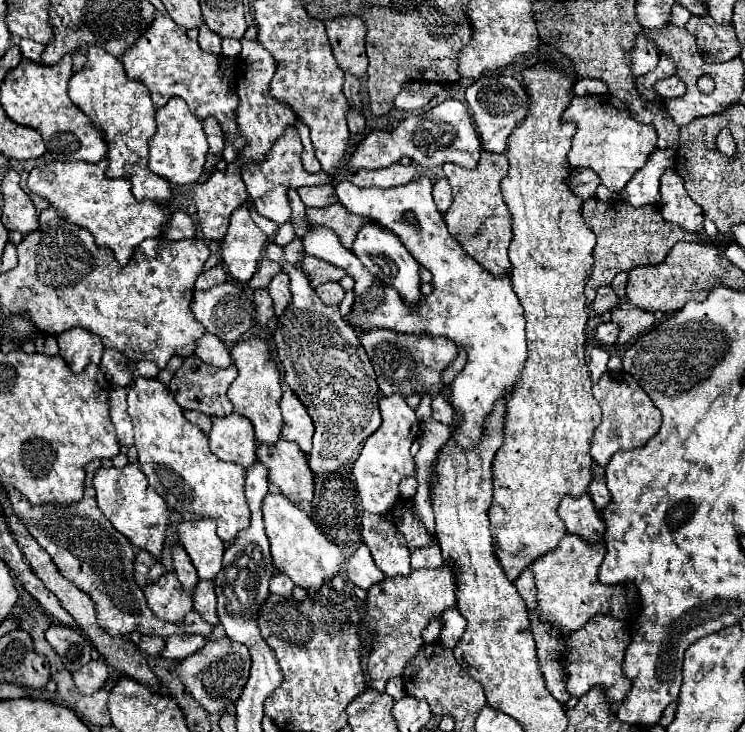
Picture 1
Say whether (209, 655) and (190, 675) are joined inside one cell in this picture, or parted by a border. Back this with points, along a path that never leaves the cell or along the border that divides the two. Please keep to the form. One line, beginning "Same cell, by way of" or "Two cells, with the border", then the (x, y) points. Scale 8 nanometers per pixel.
Same cell, by way of (199, 664)

